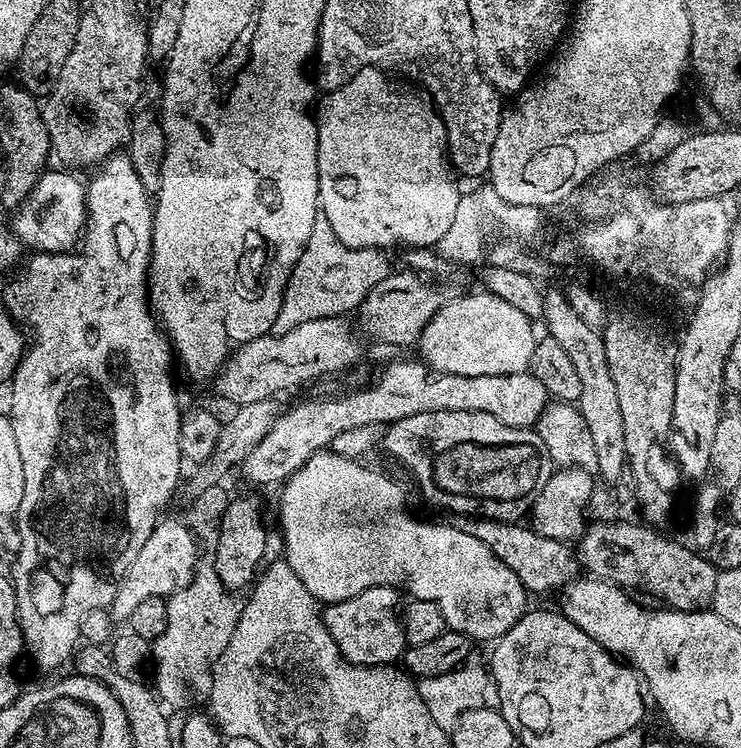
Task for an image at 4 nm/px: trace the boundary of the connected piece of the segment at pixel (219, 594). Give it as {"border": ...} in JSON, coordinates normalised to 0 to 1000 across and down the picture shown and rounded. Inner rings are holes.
{"border":[[[266,753],[259,767],[259,777],[250,786],[225,798],[224,842],[212,856],[204,857],[205,880],[208,884],[208,904],[211,898],[209,924],[217,937],[225,939],[228,945],[248,944],[254,939],[254,929],[279,932],[286,924],[286,897],[300,874],[305,869],[305,858],[310,858],[310,848],[316,848],[316,837],[321,837],[327,802],[317,790],[304,786],[294,773],[291,761],[285,753]]]}

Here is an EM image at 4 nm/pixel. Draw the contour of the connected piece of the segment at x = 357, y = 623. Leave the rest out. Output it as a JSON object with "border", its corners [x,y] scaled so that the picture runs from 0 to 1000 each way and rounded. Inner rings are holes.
{"border":[[[511,781],[489,789],[489,794],[478,794],[478,799],[467,799],[436,814],[440,842],[445,842],[445,853],[451,853],[456,869],[472,888],[529,890],[544,878],[548,857],[540,814],[543,801],[534,791],[538,790],[528,781]]]}

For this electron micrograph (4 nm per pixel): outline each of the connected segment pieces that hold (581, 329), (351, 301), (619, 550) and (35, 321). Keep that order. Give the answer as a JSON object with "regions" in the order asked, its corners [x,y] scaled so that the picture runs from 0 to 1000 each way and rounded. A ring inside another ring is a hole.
{"regions":[[[[745,385],[733,392],[733,424],[738,448],[748,452],[764,468],[769,484],[775,484],[775,495],[780,495],[780,507],[785,511],[785,527],[780,544],[791,564],[791,575],[796,575],[796,586],[802,590],[803,630],[821,644],[830,644],[834,634],[839,634],[839,623],[846,620],[845,574],[839,564],[839,547],[834,537],[834,516],[829,516],[829,505],[823,501],[823,484],[818,484],[818,463],[814,448],[806,440],[791,436],[784,422],[773,414],[767,402],[765,389]]],[[[428,286],[408,345],[402,345],[389,373],[371,443],[385,444],[397,436],[408,436],[408,430],[424,430],[424,425],[457,422],[470,420],[474,412],[475,416],[484,413],[494,393],[505,388],[516,372],[526,368],[524,348],[518,342],[522,341],[511,332],[474,332],[456,324],[445,297],[440,297],[436,286]]],[[[842,695],[795,699],[780,723],[781,753],[806,775],[821,775],[843,789],[865,786],[914,818],[960,814],[969,762],[954,742],[935,735],[927,726],[900,722],[885,713],[889,710],[884,705],[862,699],[846,701]]],[[[152,206],[128,226],[130,237],[116,246],[116,261],[119,265],[119,297],[111,317],[111,325],[96,337],[49,337],[47,340],[31,349],[26,354],[22,370],[12,377],[5,385],[5,406],[9,421],[18,428],[26,430],[40,445],[40,459],[36,461],[32,477],[27,481],[27,488],[22,491],[22,499],[18,500],[13,509],[13,520],[16,519],[16,551],[13,549],[13,560],[16,574],[19,575],[19,587],[24,591],[24,607],[30,607],[30,618],[32,619],[32,654],[30,655],[30,671],[22,683],[22,702],[24,703],[24,719],[27,721],[27,734],[19,739],[22,749],[16,754],[16,765],[13,763],[13,774],[18,786],[22,789],[22,829],[27,834],[27,841],[32,849],[32,864],[36,876],[43,876],[43,882],[54,893],[76,893],[80,888],[86,888],[99,881],[100,873],[104,870],[105,862],[109,860],[107,838],[111,833],[111,824],[117,817],[128,813],[144,814],[150,809],[152,799],[157,798],[157,789],[162,785],[162,775],[167,771],[169,758],[186,742],[186,735],[192,735],[192,730],[197,730],[197,719],[202,719],[202,714],[209,709],[213,697],[217,694],[216,683],[221,679],[221,672],[231,666],[246,647],[246,636],[243,639],[243,615],[246,616],[246,606],[243,602],[243,563],[246,560],[246,545],[238,541],[238,519],[232,515],[232,487],[235,492],[235,472],[232,461],[223,445],[213,437],[213,429],[202,410],[200,400],[200,357],[205,349],[205,281],[206,269],[202,266],[201,253],[196,251],[194,245],[186,238],[186,230],[181,227],[177,207]]]]}

